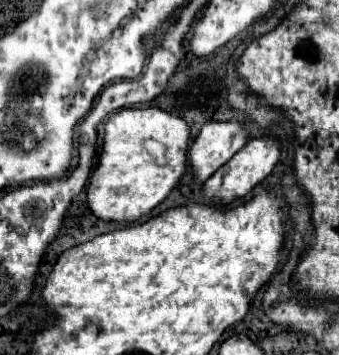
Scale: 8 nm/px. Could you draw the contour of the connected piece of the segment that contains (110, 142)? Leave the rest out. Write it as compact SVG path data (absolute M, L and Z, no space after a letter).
M158 107L124 109L104 123L102 149L92 169L86 197L92 215L102 221L134 223L150 213L176 187L186 169L188 123Z

